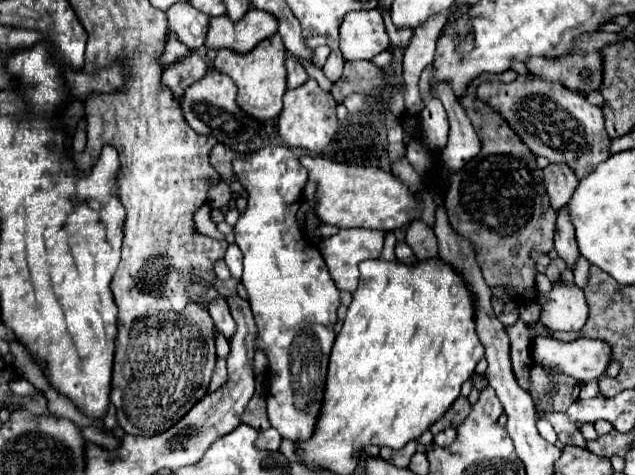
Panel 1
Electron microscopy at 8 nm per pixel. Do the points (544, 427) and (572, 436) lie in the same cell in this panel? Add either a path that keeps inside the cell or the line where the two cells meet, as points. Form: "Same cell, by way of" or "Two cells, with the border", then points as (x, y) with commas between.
Two cells, with the border (543, 416), (546, 419), (550, 420), (550, 423), (552, 424), (554, 431), (556, 431), (558, 444)

